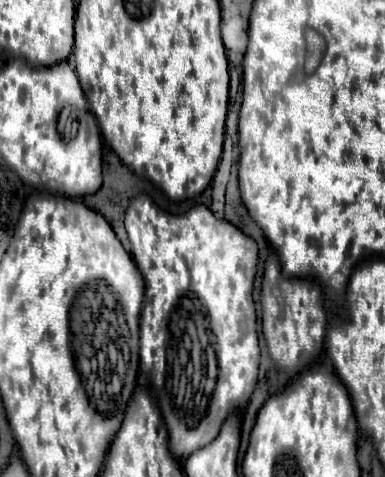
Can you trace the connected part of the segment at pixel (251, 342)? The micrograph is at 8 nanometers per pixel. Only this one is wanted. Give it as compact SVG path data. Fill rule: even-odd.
M147 194L131 200L125 212L125 228L131 242L131 256L145 280L141 368L149 378L151 390L155 388L169 428L171 452L179 460L185 460L191 452L215 440L231 410L245 410L257 380L257 316L251 298L257 270L257 242L231 222L217 218L205 204L193 206L185 214L171 214L161 210Z

